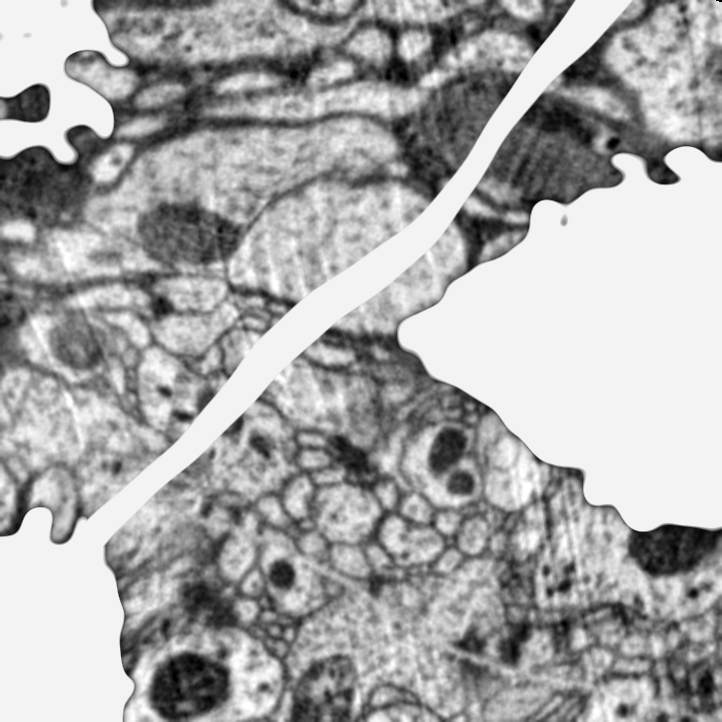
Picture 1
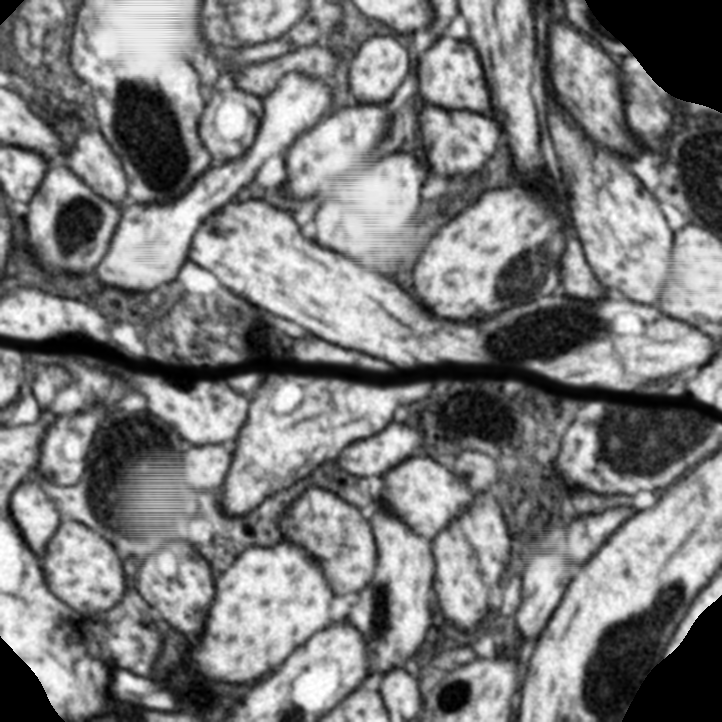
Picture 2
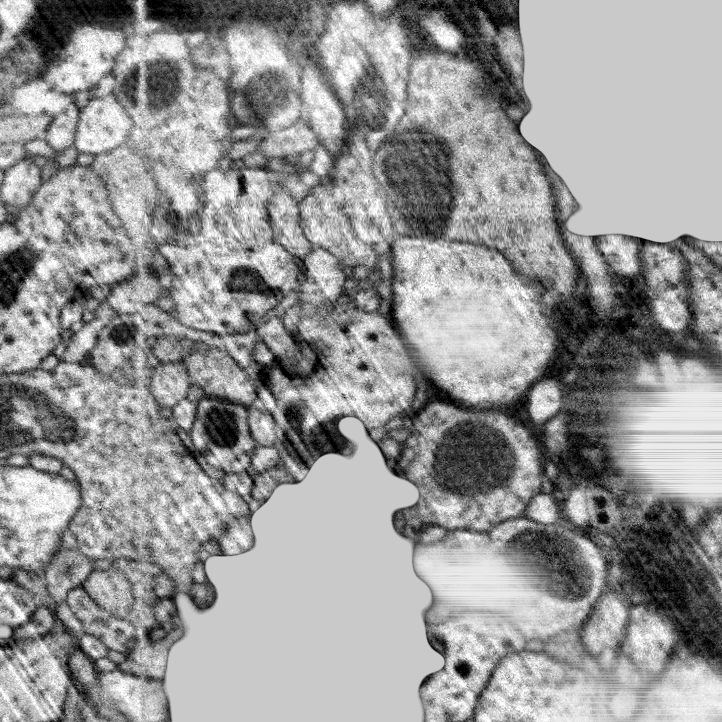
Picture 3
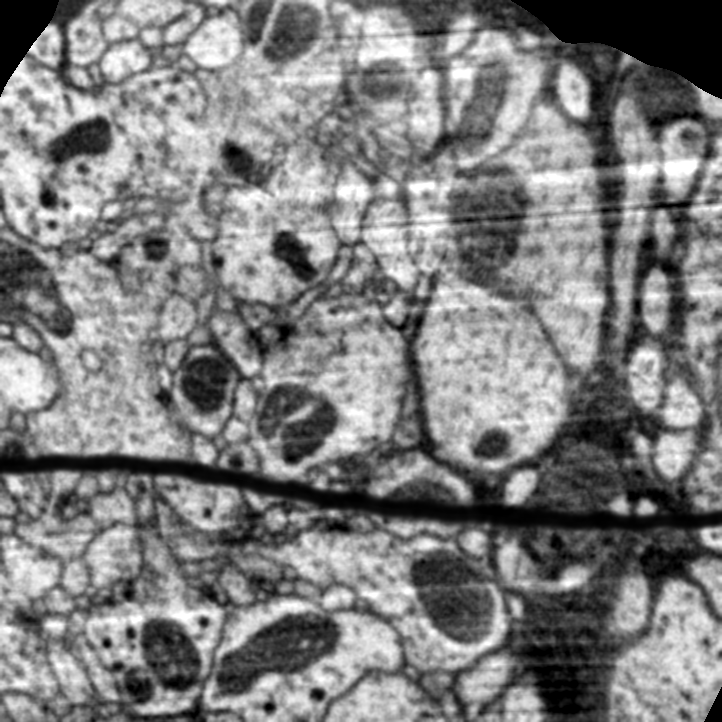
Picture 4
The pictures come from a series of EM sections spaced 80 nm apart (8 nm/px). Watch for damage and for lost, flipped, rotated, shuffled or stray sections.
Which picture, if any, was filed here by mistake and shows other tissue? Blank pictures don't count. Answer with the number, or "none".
2

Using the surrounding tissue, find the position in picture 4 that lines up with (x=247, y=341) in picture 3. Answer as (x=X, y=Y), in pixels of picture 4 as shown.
(x=264, y=308)

